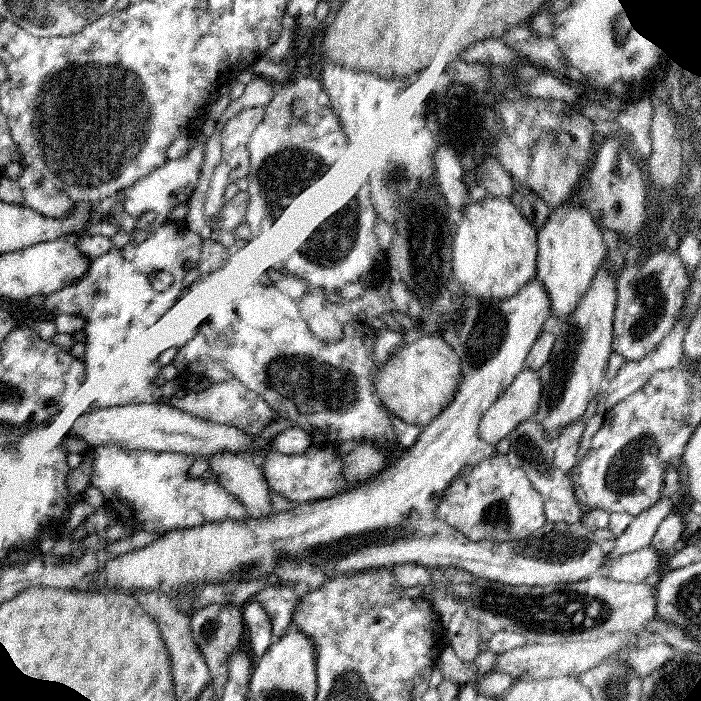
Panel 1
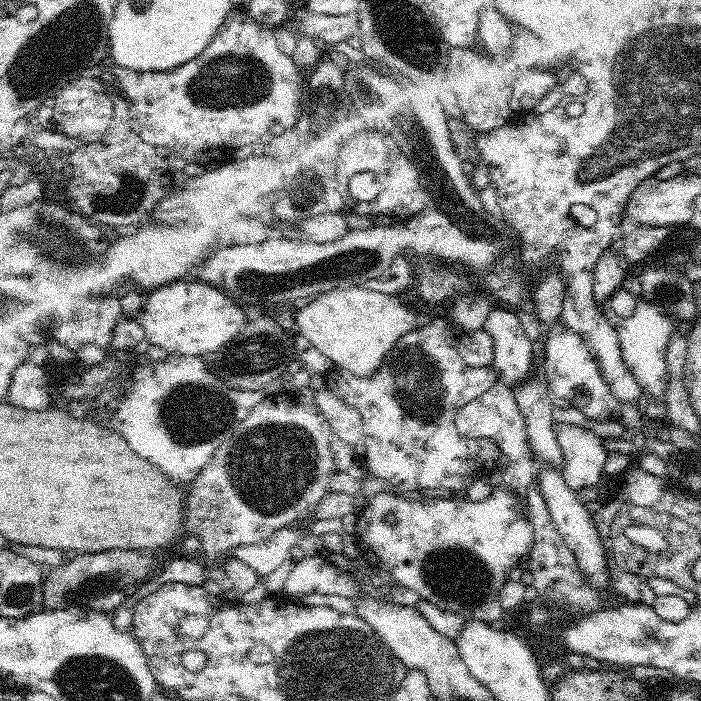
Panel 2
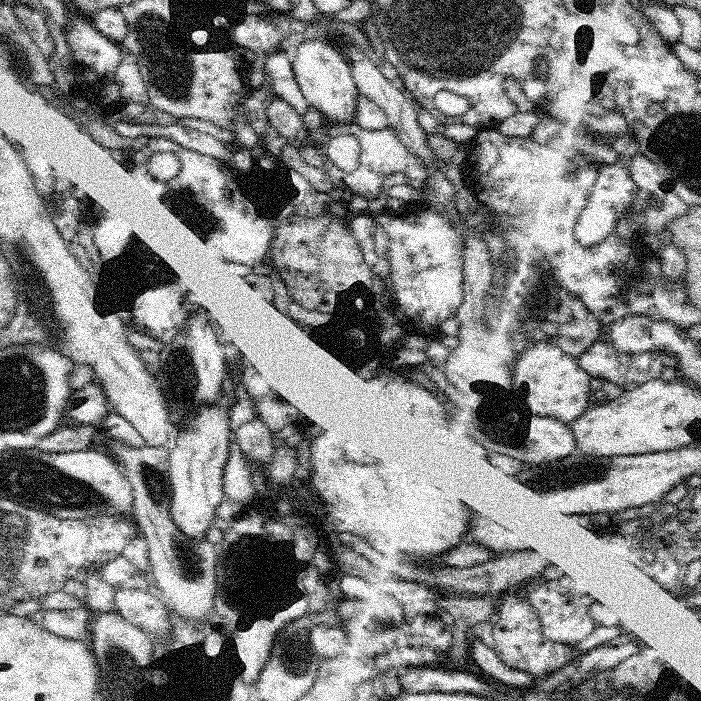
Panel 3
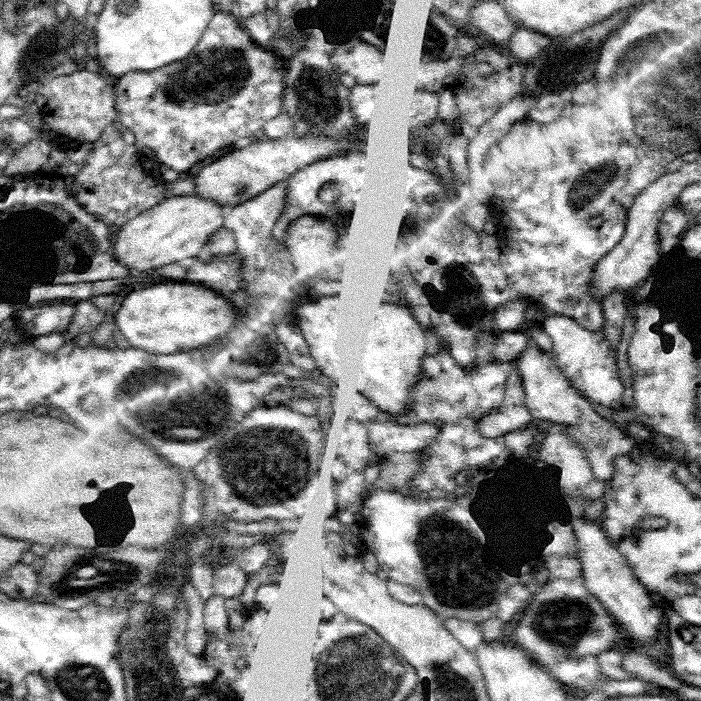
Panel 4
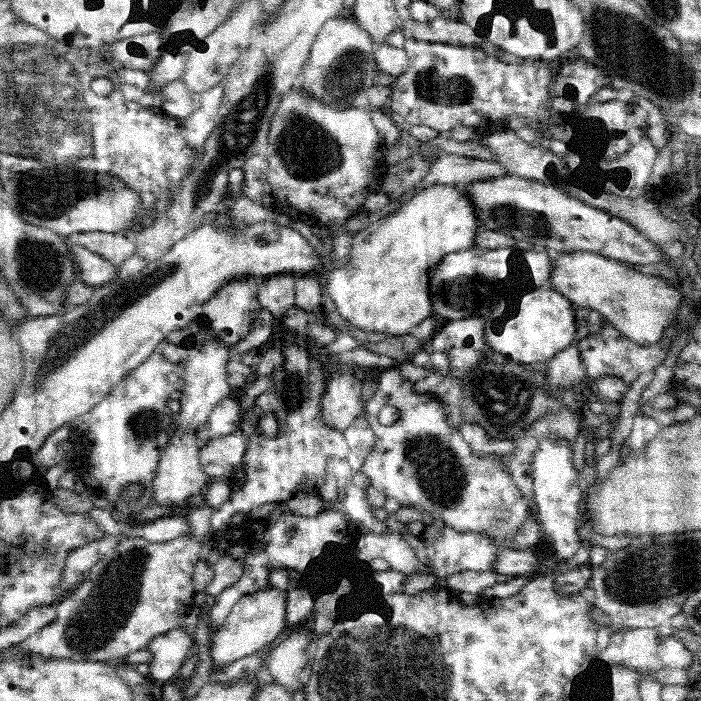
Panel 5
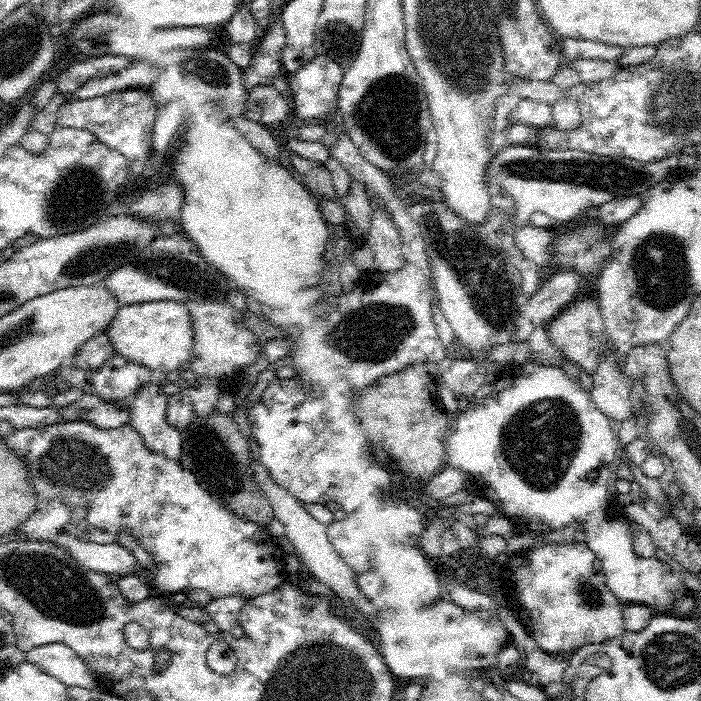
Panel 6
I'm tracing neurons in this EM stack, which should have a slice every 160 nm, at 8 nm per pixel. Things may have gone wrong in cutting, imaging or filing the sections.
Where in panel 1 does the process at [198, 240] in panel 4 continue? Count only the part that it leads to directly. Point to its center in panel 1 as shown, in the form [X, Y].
[568, 252]

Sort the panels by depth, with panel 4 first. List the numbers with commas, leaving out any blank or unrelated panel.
4, 2, 1, 5, 3, 6

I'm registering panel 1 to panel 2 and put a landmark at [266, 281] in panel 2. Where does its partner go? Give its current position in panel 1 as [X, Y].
[484, 351]

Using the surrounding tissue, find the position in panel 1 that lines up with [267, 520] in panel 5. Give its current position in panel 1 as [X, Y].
[158, 307]

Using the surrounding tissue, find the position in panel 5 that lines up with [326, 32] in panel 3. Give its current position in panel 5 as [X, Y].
[264, 656]

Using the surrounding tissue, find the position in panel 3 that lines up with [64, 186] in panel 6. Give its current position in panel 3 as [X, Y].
[623, 546]

